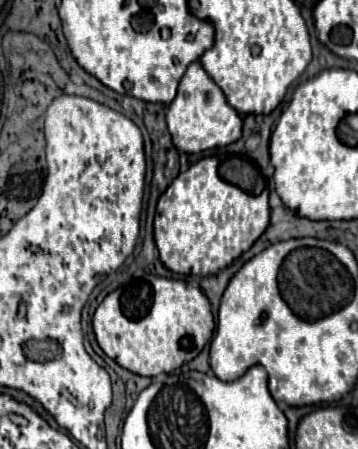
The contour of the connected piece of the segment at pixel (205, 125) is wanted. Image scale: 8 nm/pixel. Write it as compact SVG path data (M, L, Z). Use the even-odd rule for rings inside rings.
M193 61L181 83L177 97L167 107L167 125L173 137L173 145L183 153L201 153L215 147L225 147L241 137L241 117L233 107L229 107L223 91L213 83L199 61Z

